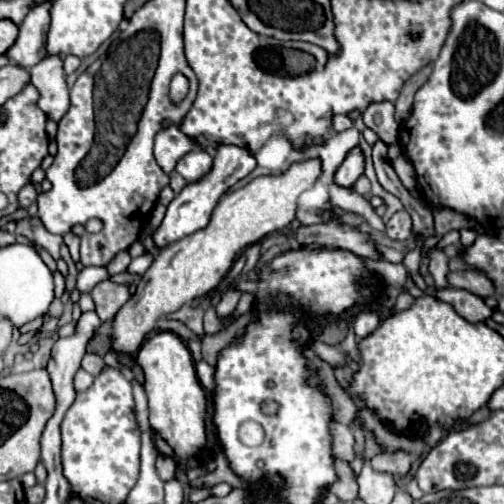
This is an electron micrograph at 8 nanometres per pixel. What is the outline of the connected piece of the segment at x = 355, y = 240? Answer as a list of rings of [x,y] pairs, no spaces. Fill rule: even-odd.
[[[328,221],[322,225],[300,225],[294,231],[294,237],[300,245],[338,247],[338,249],[348,249],[360,257],[380,259],[368,235],[362,235],[350,227],[342,227],[336,221]]]

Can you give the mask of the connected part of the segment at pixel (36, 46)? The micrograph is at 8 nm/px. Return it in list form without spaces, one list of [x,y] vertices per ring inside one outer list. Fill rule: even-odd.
[[[50,1],[34,7],[20,25],[18,39],[8,49],[6,57],[22,69],[34,67],[46,55],[46,31],[50,25]]]

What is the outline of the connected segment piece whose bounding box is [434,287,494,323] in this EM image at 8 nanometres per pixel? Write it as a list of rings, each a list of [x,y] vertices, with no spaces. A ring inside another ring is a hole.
[[[436,287],[436,289],[434,289],[434,295],[436,295],[438,299],[442,299],[442,301],[450,303],[450,305],[456,309],[456,313],[458,313],[462,319],[470,321],[470,323],[484,321],[484,319],[492,317],[492,313],[494,313],[494,311],[484,303],[482,297],[476,297],[474,293],[468,293],[468,291],[464,291],[464,289],[456,289],[456,287],[444,287],[444,289],[440,289],[440,287]]]

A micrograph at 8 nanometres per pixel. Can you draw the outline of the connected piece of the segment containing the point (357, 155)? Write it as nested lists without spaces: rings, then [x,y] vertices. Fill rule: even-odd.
[[[360,145],[352,147],[352,153],[348,153],[348,157],[342,161],[340,169],[336,171],[336,185],[356,185],[356,181],[364,175],[364,165],[366,165],[366,157],[364,151],[360,149]]]

